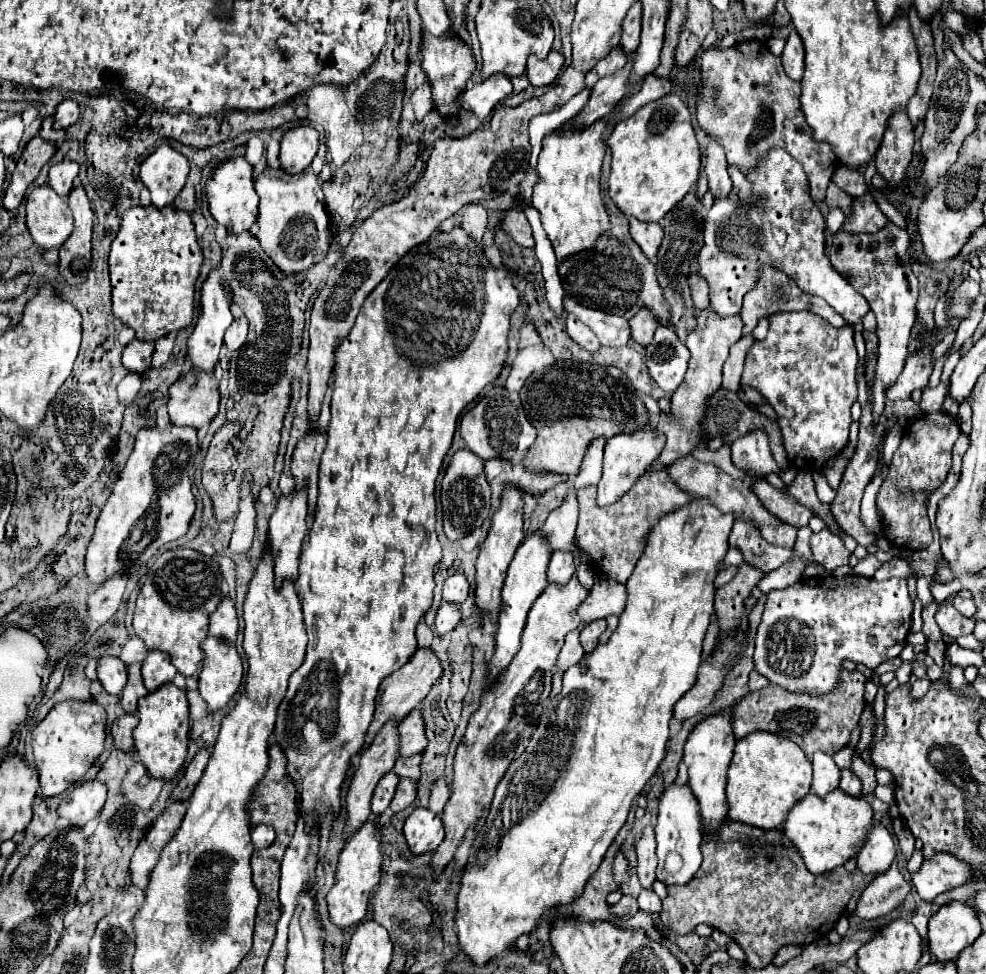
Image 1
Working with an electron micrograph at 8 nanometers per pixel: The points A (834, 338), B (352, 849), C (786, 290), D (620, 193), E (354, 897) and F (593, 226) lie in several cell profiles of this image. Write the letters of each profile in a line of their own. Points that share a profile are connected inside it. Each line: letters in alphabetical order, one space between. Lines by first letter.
A
B E
C
D
F

